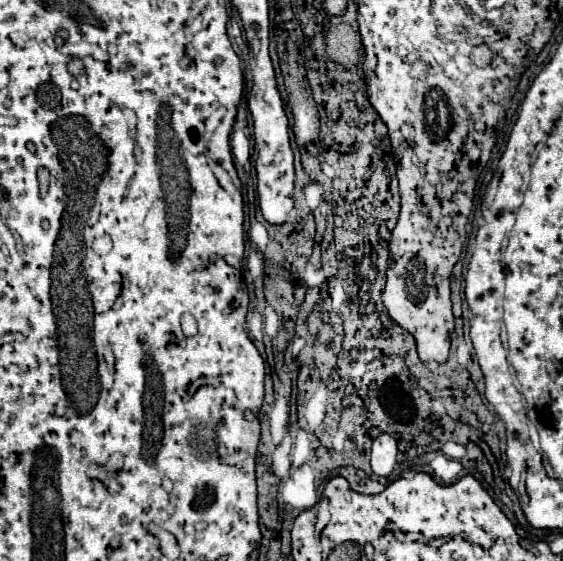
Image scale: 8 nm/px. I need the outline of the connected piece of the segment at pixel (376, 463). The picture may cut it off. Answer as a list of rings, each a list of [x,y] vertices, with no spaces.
[[[381,434],[373,440],[371,468],[377,476],[389,476],[397,464],[397,442],[389,434]]]

